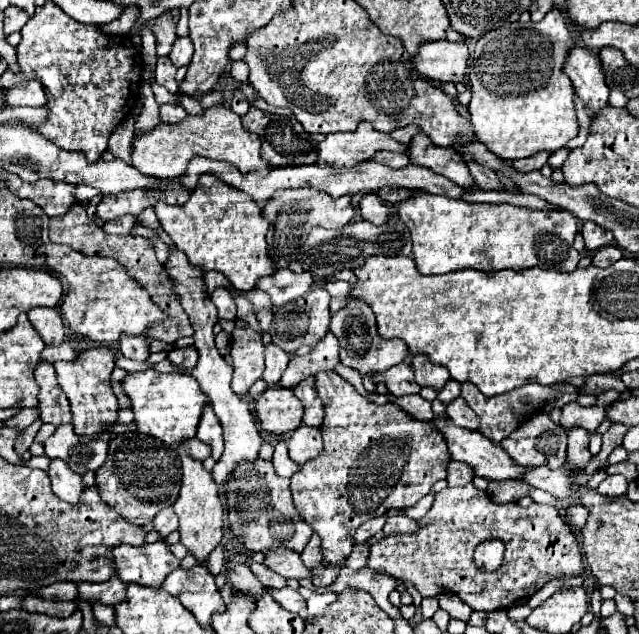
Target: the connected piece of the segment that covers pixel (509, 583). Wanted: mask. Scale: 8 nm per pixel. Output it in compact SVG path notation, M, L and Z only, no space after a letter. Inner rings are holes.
M471 483L447 487L437 493L429 513L419 519L417 525L417 531L409 535L389 535L375 543L367 567L385 571L399 581L413 585L423 599L433 599L449 591L475 611L489 613L507 609L511 603L531 597L551 579L585 577L585 563L577 537L551 505L497 505L485 491ZM489 539L505 543L503 575L485 575L473 561L475 547Z

